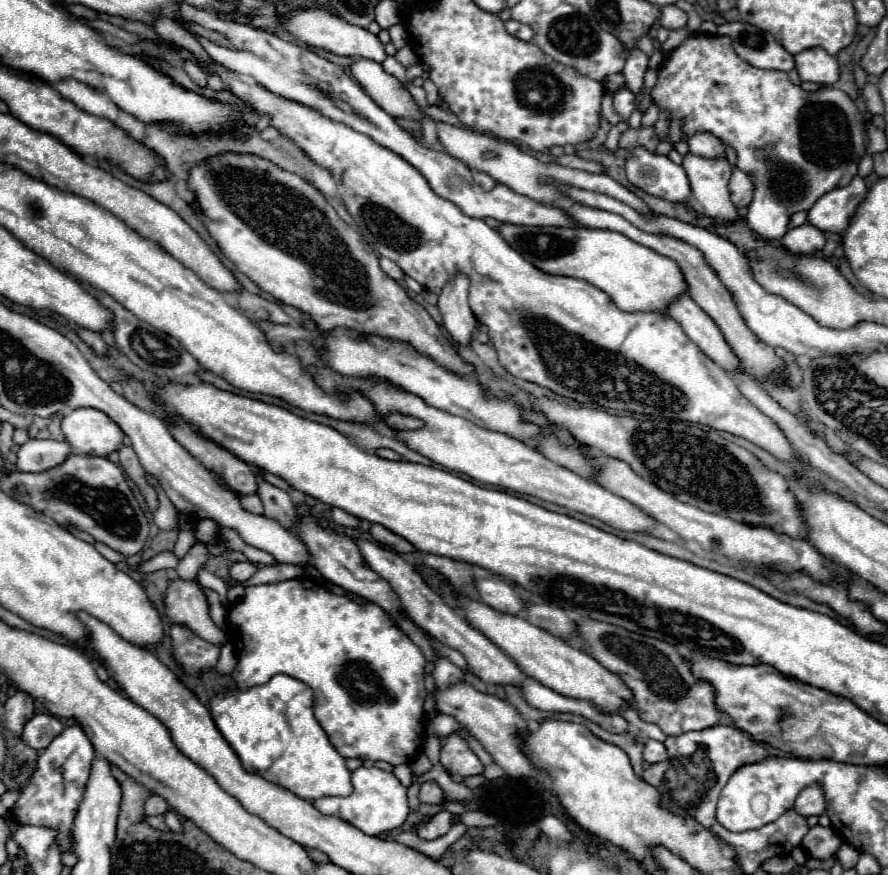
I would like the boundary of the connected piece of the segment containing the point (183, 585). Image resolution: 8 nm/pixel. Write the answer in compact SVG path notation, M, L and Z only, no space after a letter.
M182 578L170 580L164 596L164 612L170 622L190 628L194 634L216 646L226 642L226 634L208 616L208 602L198 582Z

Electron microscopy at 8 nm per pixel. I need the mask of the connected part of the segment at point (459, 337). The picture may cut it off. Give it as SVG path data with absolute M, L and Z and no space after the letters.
M454 276L442 294L438 296L438 310L442 314L442 324L460 346L468 346L472 342L472 332L476 326L476 318L468 306L468 280L466 276Z

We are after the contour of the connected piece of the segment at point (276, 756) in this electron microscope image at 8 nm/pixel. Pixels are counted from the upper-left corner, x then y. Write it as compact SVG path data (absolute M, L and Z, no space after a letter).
M276 674L262 686L244 692L230 690L224 696L212 698L210 712L246 772L258 774L304 800L348 796L352 792L346 760L336 752L314 718L312 690L300 680Z

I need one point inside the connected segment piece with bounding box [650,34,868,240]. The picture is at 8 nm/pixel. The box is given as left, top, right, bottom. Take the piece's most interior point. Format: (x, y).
(795, 145)

